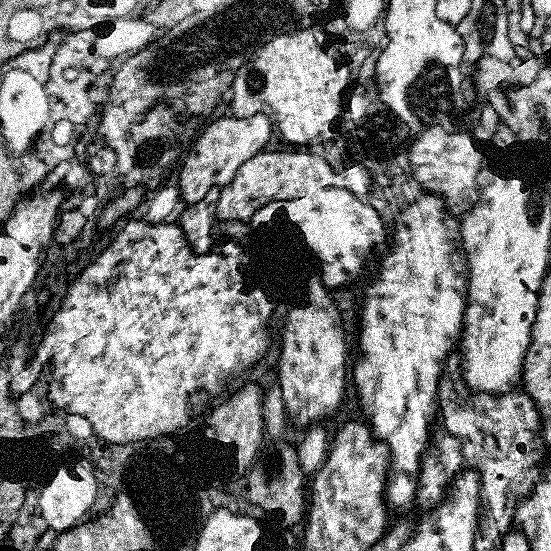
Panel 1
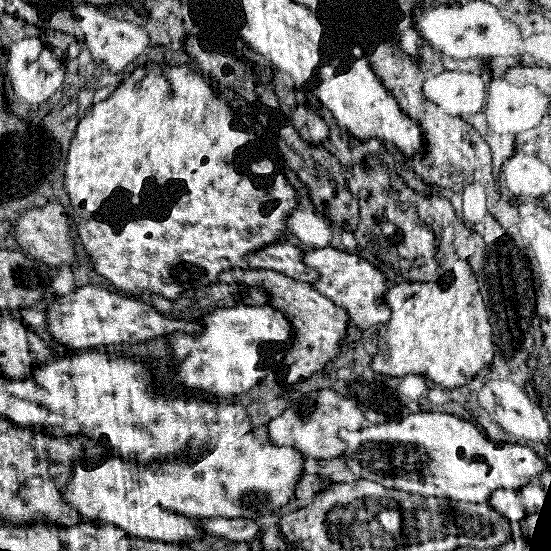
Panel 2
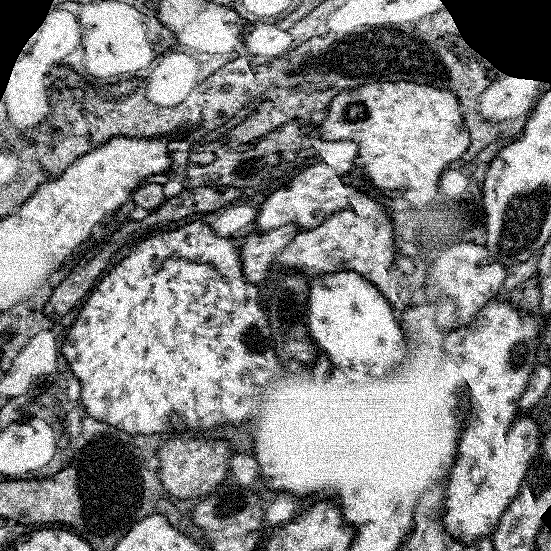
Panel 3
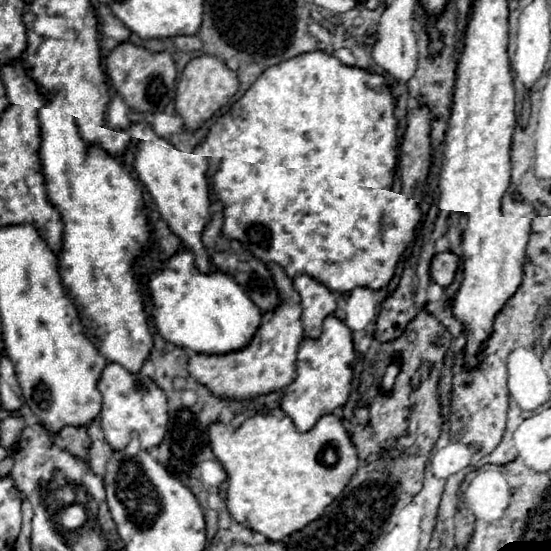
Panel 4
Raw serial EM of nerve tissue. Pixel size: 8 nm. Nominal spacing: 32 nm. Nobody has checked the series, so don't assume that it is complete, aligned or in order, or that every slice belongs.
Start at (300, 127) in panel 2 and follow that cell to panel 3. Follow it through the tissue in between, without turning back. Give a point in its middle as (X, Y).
(149, 197)

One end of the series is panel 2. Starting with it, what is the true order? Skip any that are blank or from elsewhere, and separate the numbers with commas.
2, 4, 3, 1

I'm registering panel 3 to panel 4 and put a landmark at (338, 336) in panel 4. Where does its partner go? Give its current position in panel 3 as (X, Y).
(269, 216)

